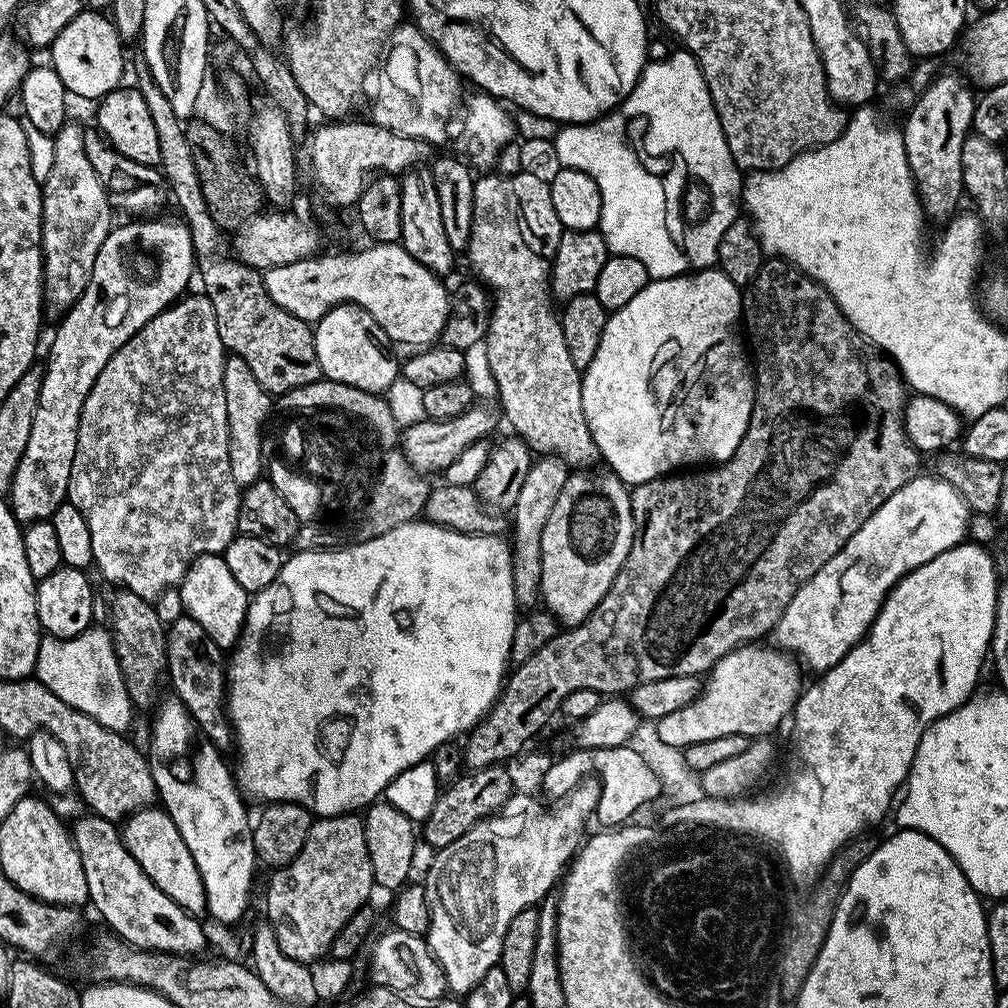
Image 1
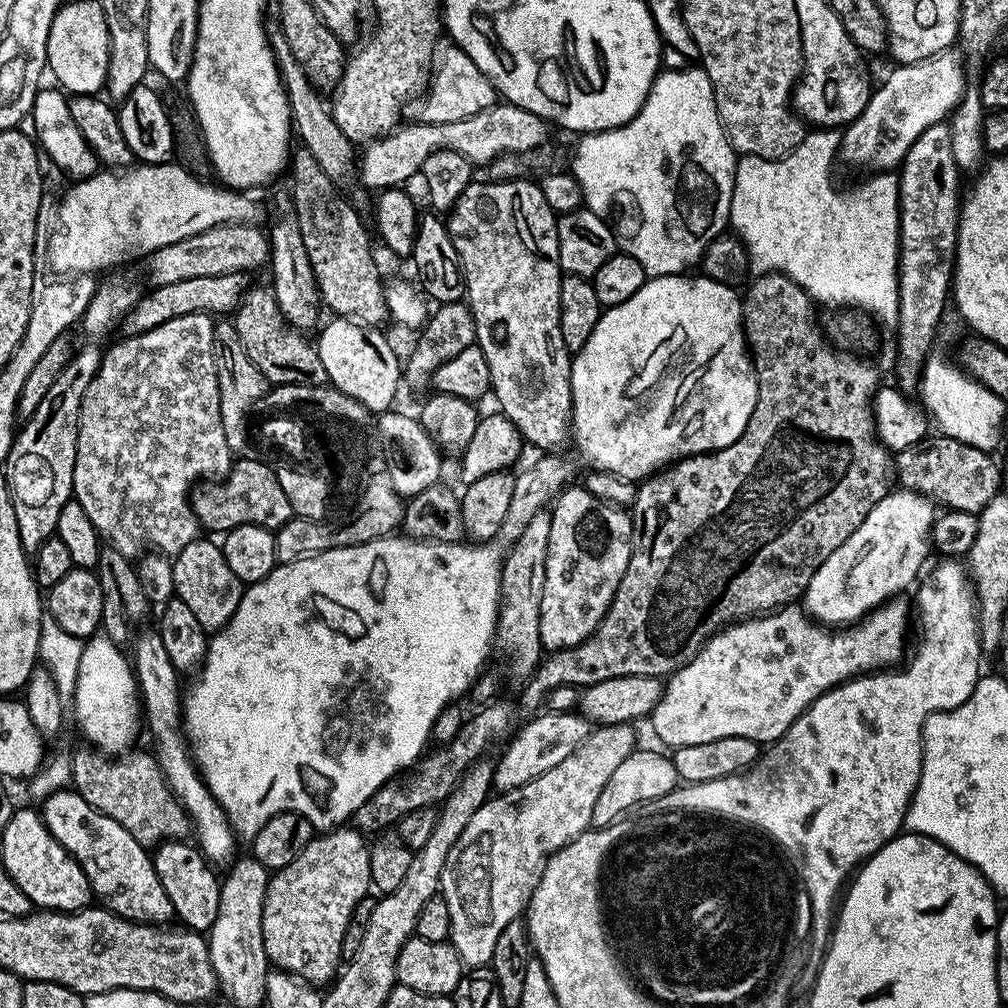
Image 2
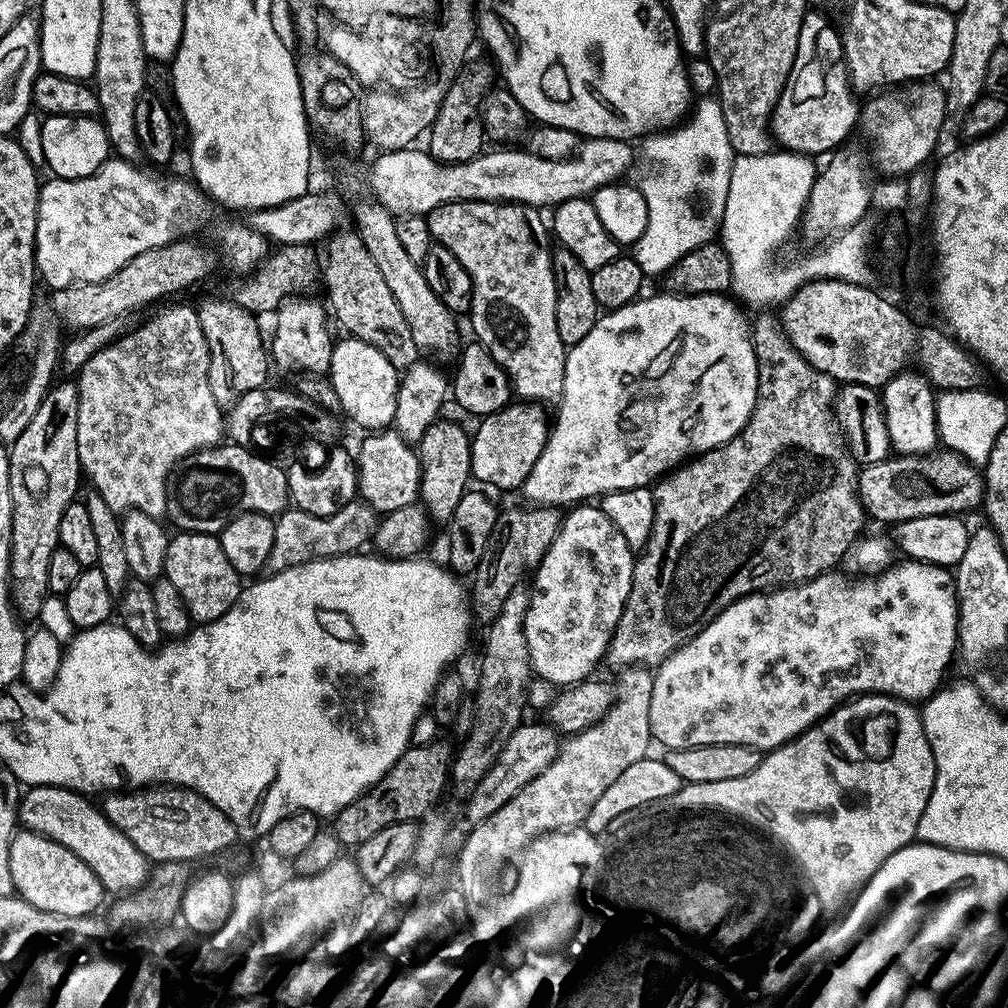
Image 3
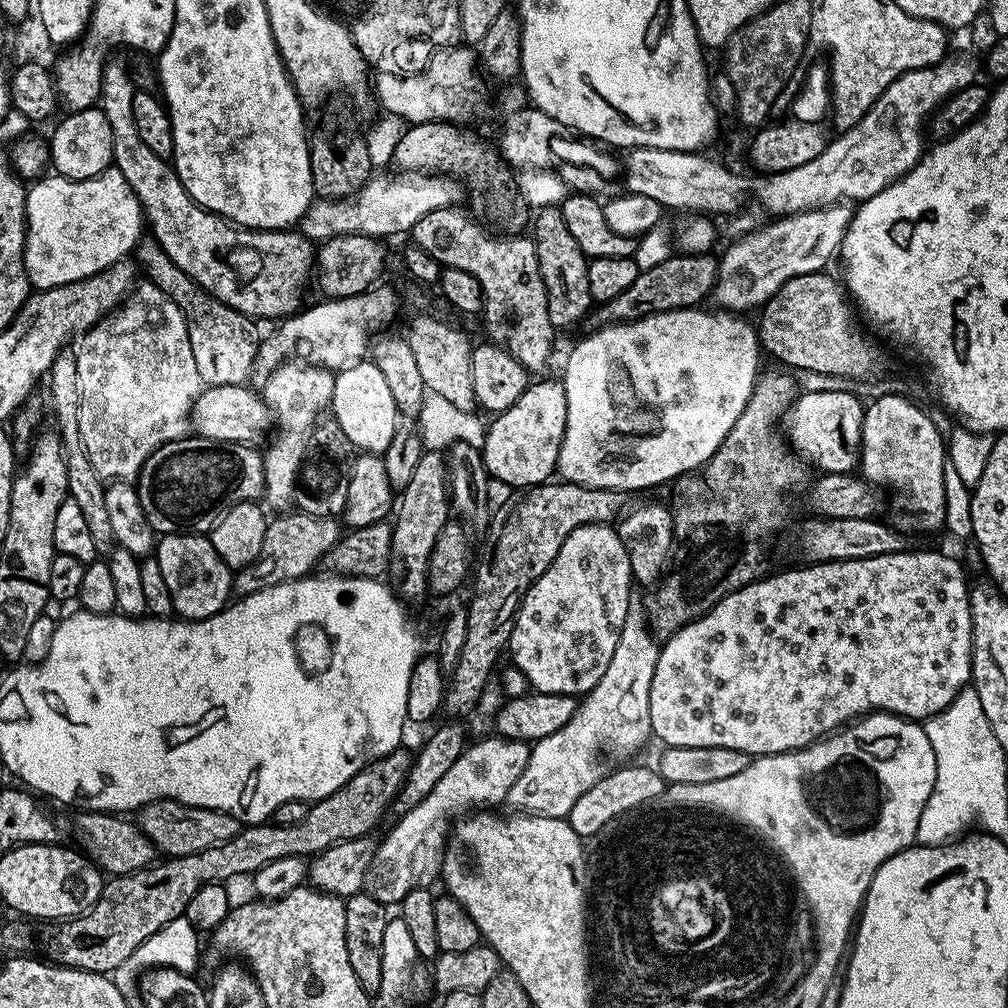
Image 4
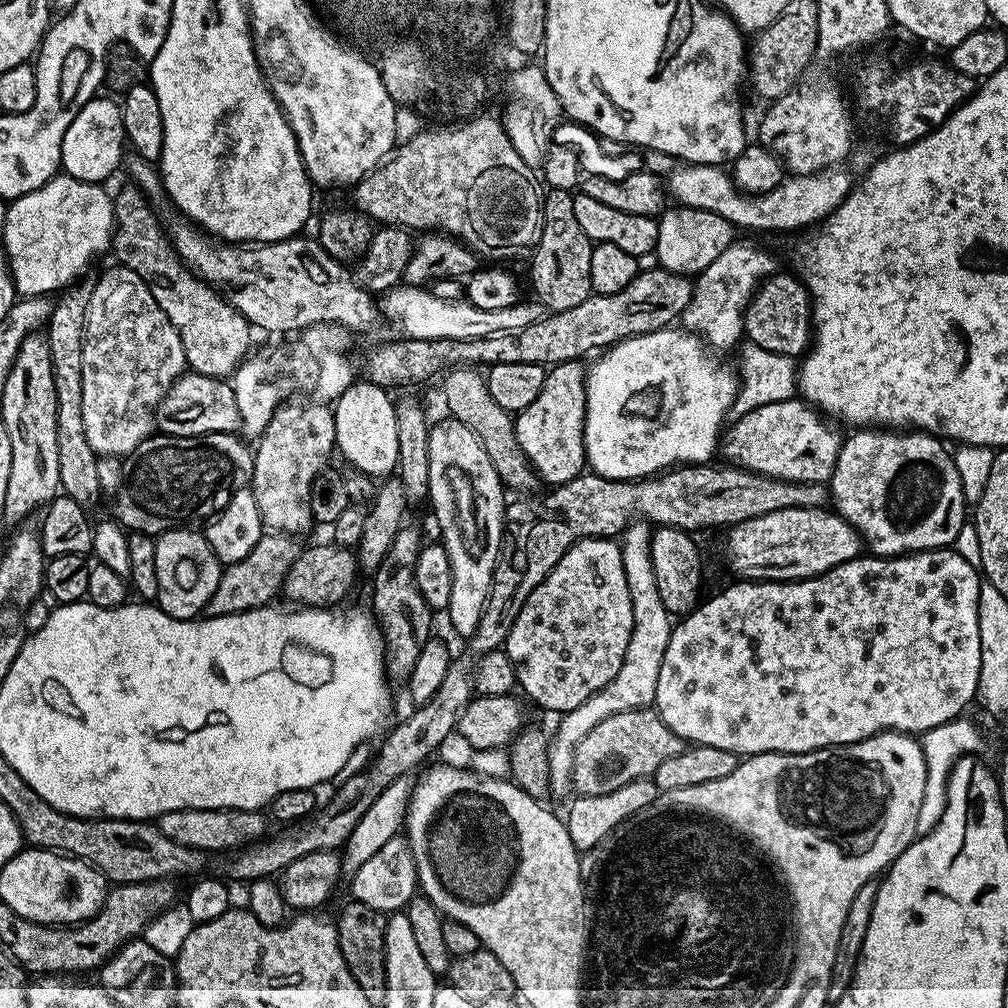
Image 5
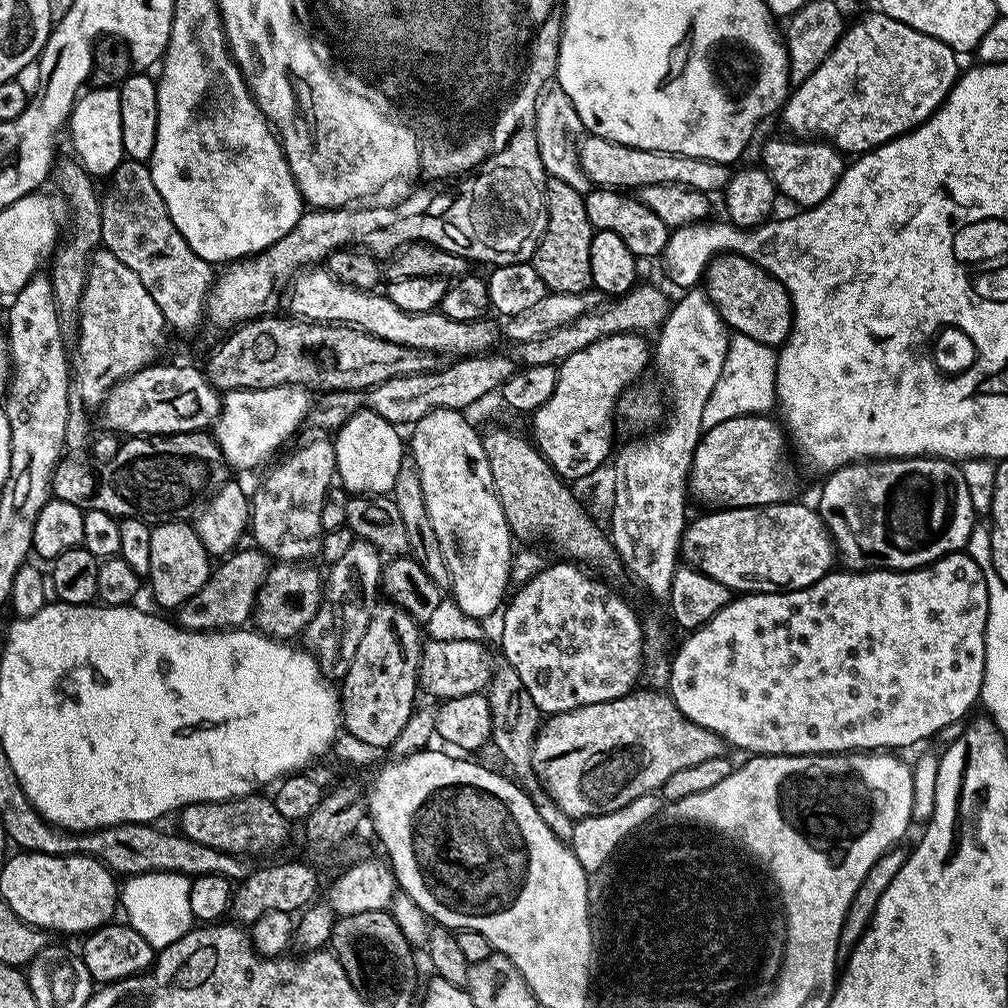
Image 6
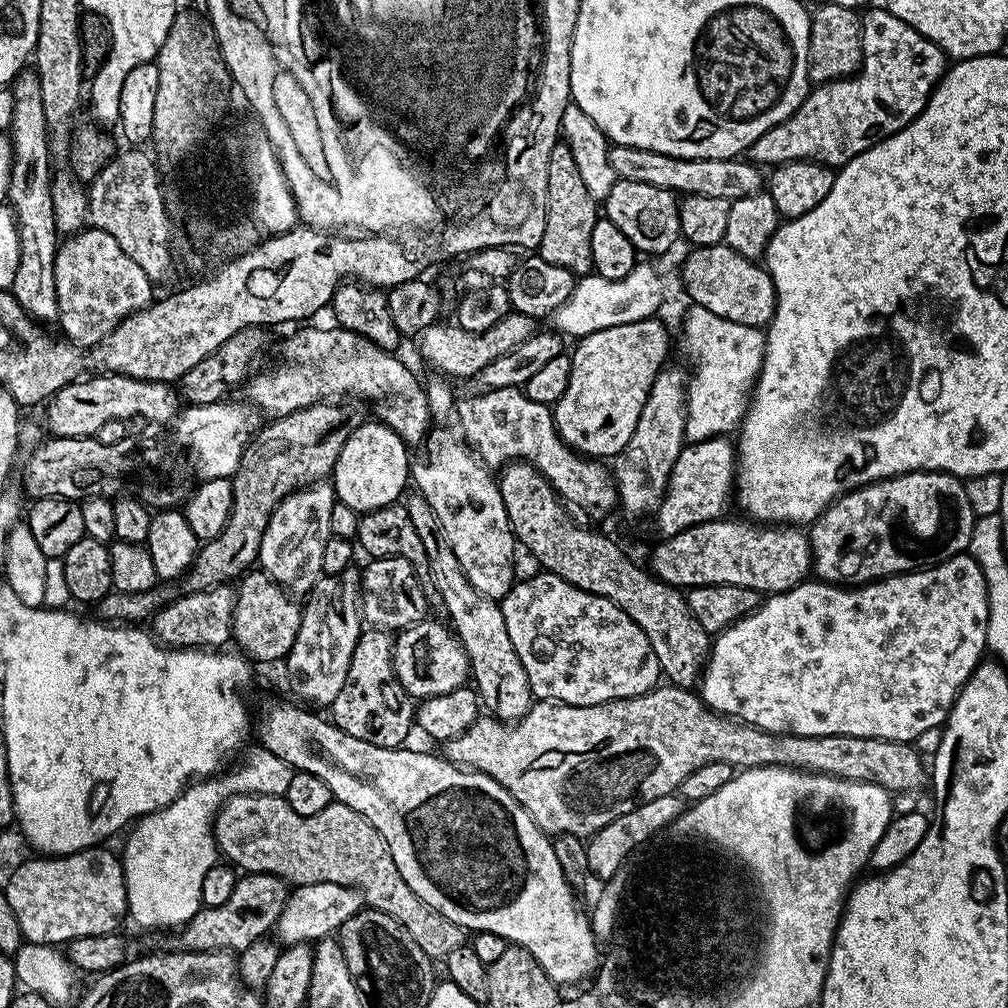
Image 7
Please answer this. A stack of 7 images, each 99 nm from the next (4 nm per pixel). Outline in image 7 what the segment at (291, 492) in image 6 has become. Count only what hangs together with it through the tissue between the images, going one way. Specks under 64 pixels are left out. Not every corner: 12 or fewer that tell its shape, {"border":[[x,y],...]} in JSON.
{"border":[[335,488],[288,495],[263,531],[259,567],[293,597],[322,580]]}

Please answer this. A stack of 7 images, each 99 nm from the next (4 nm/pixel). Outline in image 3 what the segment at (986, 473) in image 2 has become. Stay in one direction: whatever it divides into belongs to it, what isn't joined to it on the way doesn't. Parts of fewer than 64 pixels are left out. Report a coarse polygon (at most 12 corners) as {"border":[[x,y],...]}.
{"border":[[947,450],[865,463],[856,495],[895,526],[984,503],[981,469]]}

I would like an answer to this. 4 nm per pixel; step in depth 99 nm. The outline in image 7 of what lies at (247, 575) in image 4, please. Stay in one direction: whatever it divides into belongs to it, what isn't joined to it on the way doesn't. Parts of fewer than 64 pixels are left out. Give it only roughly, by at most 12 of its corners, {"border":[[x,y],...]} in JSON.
{"border":[[236,588],[169,599],[151,617],[165,648],[220,650],[232,640]]}

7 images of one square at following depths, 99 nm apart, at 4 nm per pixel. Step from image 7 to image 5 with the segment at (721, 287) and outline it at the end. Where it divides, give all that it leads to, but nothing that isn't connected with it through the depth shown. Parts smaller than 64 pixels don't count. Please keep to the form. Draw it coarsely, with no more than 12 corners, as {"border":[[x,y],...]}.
{"border":[[795,275],[761,283],[742,321],[763,350],[803,357],[812,301]]}

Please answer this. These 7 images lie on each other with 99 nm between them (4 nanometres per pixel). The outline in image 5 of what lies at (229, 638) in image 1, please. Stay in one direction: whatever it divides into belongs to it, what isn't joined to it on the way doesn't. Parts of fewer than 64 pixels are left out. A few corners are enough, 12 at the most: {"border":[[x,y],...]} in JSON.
{"border":[[203,533],[156,537],[155,603],[195,620],[218,590],[222,565]]}

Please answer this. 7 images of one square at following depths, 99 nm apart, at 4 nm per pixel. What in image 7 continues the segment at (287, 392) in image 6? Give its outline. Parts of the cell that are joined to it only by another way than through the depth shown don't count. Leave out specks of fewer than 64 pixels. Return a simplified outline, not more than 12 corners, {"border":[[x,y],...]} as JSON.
{"border":[[187,405],[176,442],[199,481],[234,476],[257,431],[255,409]]}

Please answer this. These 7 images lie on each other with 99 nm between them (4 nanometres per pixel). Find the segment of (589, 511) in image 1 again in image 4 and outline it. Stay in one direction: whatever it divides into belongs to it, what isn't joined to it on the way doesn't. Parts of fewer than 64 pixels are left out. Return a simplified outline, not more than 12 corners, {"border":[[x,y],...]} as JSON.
{"border":[[587,524],[516,609],[507,651],[537,692],[606,674],[634,579]]}

